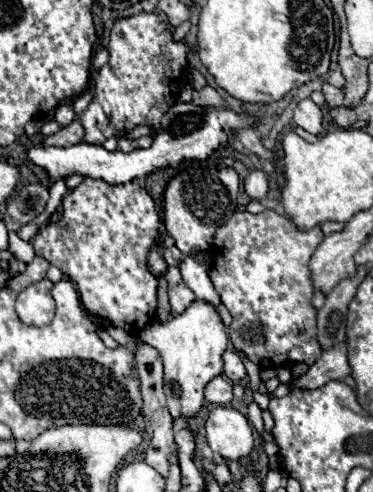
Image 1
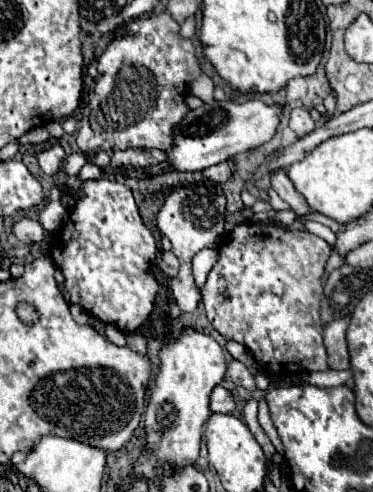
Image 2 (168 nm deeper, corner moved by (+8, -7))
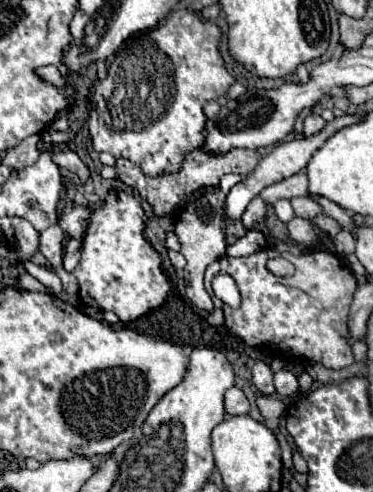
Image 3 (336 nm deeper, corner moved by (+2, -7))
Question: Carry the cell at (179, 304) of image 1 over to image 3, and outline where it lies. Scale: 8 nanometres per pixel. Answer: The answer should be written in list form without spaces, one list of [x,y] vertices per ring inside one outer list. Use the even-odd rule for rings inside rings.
[[[216,189],[212,193],[204,193],[196,199],[192,199],[190,203],[186,203],[186,207],[182,207],[176,225],[174,225],[174,233],[180,241],[180,253],[186,257],[186,273],[188,273],[188,285],[186,285],[186,295],[188,299],[204,311],[212,311],[212,299],[204,289],[204,271],[210,263],[214,263],[216,259],[220,259],[224,255],[226,249],[226,233],[224,233],[224,199],[226,195]]]

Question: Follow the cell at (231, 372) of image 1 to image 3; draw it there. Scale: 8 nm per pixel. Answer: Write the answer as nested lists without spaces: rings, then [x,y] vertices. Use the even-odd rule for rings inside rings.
[[[256,361],[252,365],[252,383],[262,395],[272,395],[276,391],[272,383],[272,371],[264,361]]]

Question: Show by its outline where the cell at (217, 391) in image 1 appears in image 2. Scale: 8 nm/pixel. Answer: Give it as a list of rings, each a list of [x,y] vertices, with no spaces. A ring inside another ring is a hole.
[[[218,385],[212,391],[212,395],[210,395],[210,409],[214,413],[232,413],[234,407],[236,407],[236,403],[234,403],[232,393],[228,389],[224,389],[224,387]]]

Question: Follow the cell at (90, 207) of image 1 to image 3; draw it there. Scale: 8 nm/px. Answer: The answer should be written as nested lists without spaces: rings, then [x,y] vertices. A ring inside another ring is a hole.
[[[110,189],[104,205],[92,211],[82,239],[82,257],[74,269],[84,305],[114,311],[122,323],[132,323],[164,305],[170,285],[162,271],[160,253],[144,235],[144,211],[140,201],[126,189]]]

